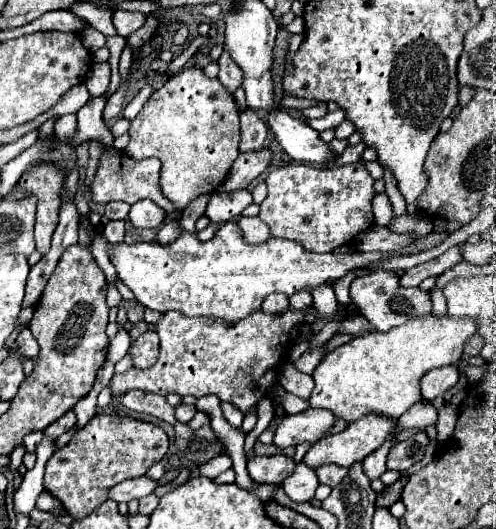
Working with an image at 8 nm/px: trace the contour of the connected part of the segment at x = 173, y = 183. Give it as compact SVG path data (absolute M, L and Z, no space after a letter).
M184 69L176 75L172 75L162 89L158 89L142 107L138 117L132 121L130 127L130 141L124 149L134 159L146 159L146 157L158 157L162 161L162 173L160 173L160 185L162 193L174 203L176 209L184 209L192 199L196 199L202 193L216 193L222 181L226 179L234 159L238 157L238 139L240 139L240 121L238 121L238 109L224 91L222 83L218 79L210 79L202 73L202 69Z

